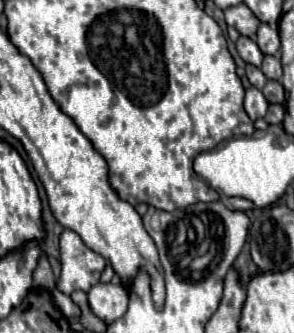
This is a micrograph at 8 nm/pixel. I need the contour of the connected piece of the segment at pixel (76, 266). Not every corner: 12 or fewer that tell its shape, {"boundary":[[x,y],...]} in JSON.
{"boundary":[[73,230],[61,234],[57,290],[87,292],[105,258]]}

